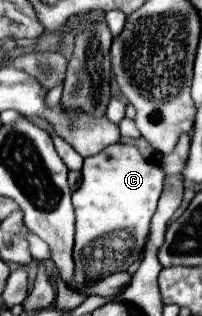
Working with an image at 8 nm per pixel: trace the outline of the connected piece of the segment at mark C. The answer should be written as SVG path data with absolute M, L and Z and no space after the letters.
M115 143L87 157L83 183L73 191L75 205L75 283L91 285L107 275L127 271L141 255L151 217L163 191L165 173L153 161L143 159L135 145Z

